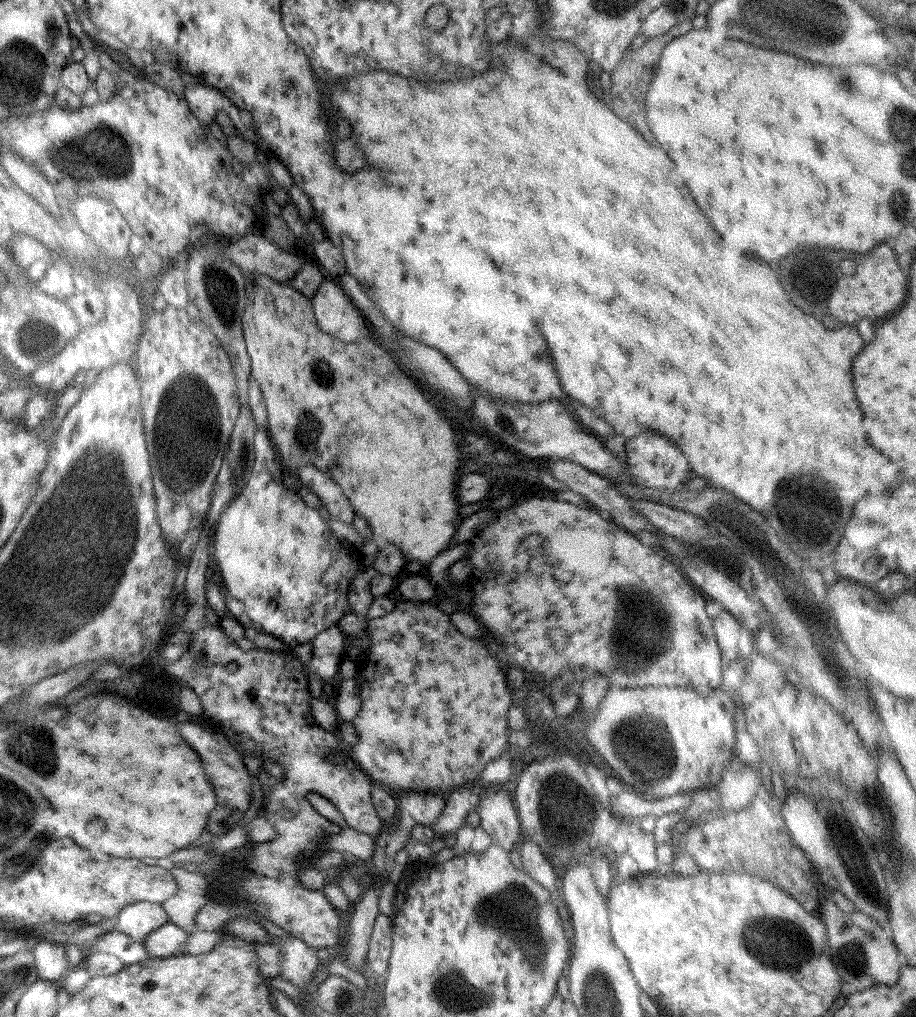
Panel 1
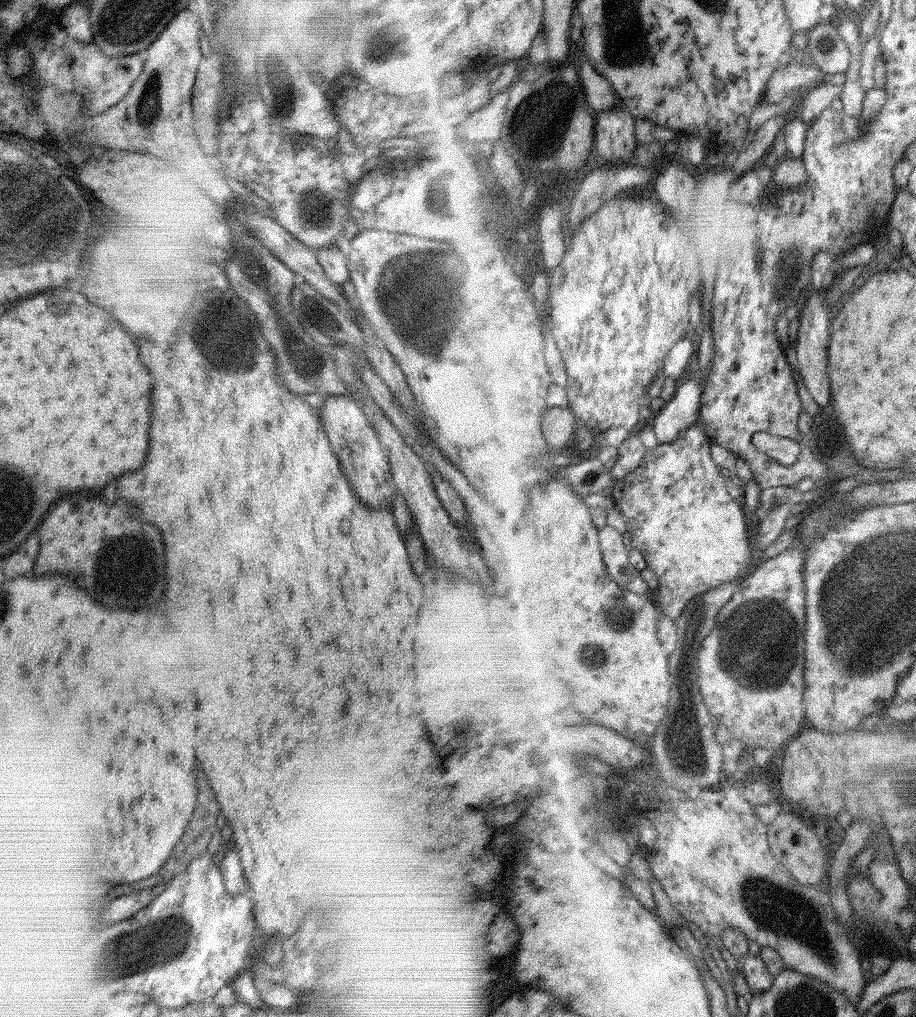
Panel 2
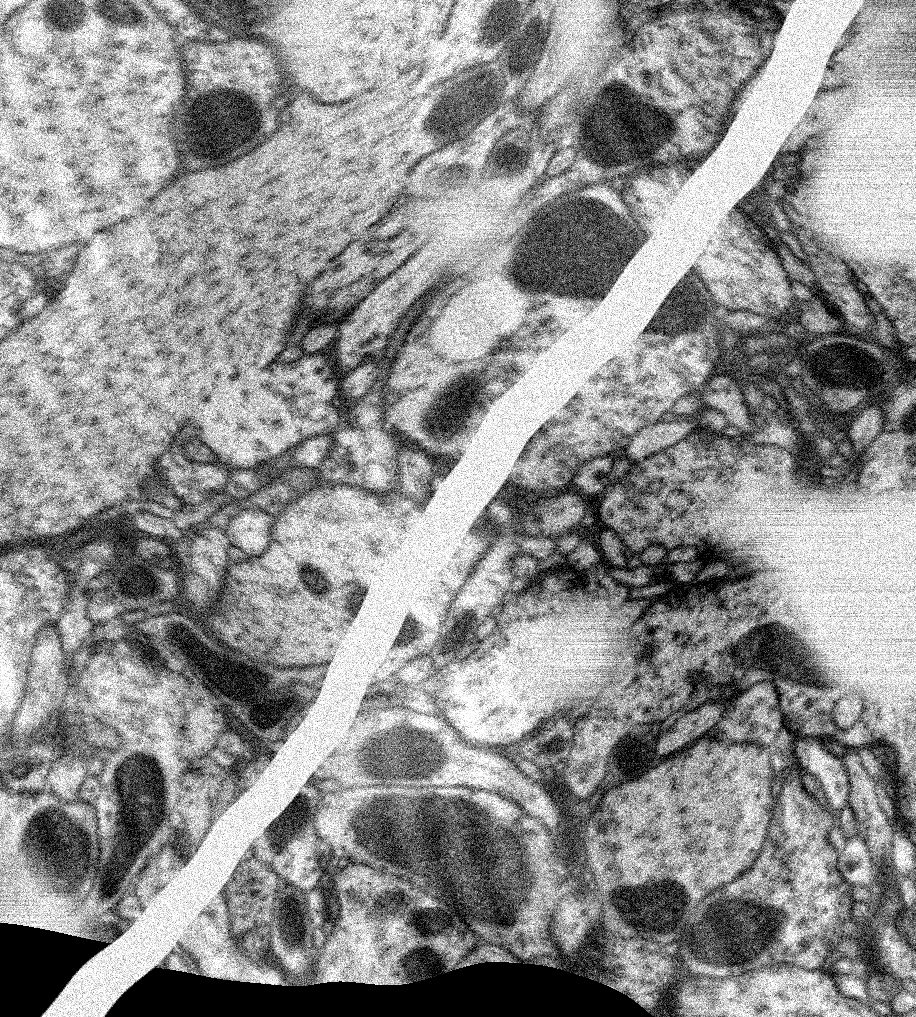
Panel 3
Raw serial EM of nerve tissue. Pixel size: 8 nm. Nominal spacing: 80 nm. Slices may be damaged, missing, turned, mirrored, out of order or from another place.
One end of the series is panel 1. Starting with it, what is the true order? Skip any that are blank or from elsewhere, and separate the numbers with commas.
1, 2, 3

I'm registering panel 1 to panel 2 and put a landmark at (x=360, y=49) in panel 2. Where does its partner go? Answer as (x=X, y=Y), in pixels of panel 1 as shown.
(x=805, y=935)

